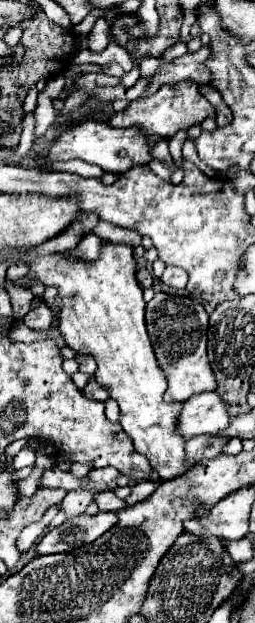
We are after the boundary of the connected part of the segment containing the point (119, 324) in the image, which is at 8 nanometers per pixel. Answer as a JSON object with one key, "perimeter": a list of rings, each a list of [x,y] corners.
{"perimeter":[[[105,241],[105,249],[101,249],[97,261],[69,261],[65,253],[53,253],[31,261],[27,267],[29,275],[19,281],[19,287],[29,289],[31,279],[37,279],[45,287],[57,287],[63,299],[59,331],[71,349],[91,355],[97,361],[95,381],[109,389],[111,399],[119,403],[119,423],[135,449],[149,459],[163,481],[183,475],[187,471],[185,439],[175,431],[181,403],[163,401],[167,379],[157,365],[147,335],[145,301],[143,289],[135,279],[137,263],[133,259],[133,247]]]}

